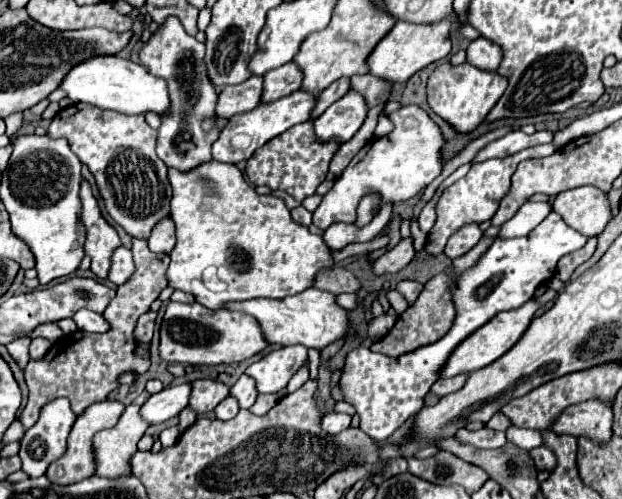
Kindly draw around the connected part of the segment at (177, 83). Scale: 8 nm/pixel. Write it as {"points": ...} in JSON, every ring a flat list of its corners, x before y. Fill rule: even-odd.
{"points":[[171,16,163,26,159,26,151,38,139,50,139,62,157,78,163,78,171,94,171,110,161,114,161,126,157,130,157,154,169,168,189,170,201,162,211,160,211,144,217,140,219,130,203,130,201,118,215,118,217,90,211,86,205,68,205,46,197,42,195,36,189,36,181,22]]}

